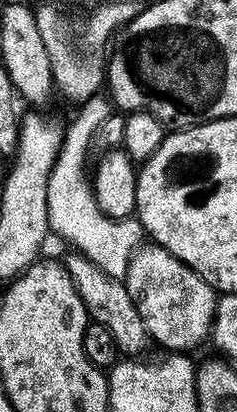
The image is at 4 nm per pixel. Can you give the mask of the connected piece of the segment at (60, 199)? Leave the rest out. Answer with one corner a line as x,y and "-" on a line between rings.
96,95
89,98
76,112
79,114
72,119
71,126
66,126
59,158
55,160
55,166
51,168
47,180
47,224
54,236
56,233
57,236
64,237
74,252
97,263
97,267
101,267
105,275
123,279
127,276
132,255
144,240
143,225
134,216
118,221
105,215
105,211
101,211
101,207
97,207
95,202
95,191
87,169
87,148
93,145
99,128
112,112
112,102
106,96

